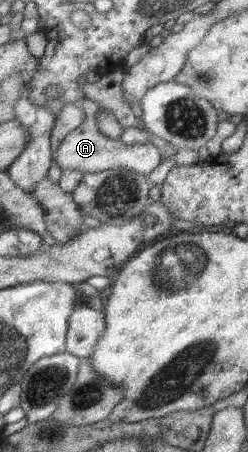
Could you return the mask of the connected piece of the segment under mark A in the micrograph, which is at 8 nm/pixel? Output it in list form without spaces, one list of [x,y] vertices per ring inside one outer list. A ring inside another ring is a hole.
[[[84,97],[81,108],[84,112],[83,122],[62,138],[62,142],[50,156],[52,162],[56,163],[62,171],[79,169],[83,174],[89,174],[109,170],[109,168],[124,168],[146,176],[159,165],[161,152],[157,146],[153,146],[148,141],[136,144],[124,144],[120,139],[110,141],[99,132],[95,124],[95,114],[99,109],[97,103]]]

